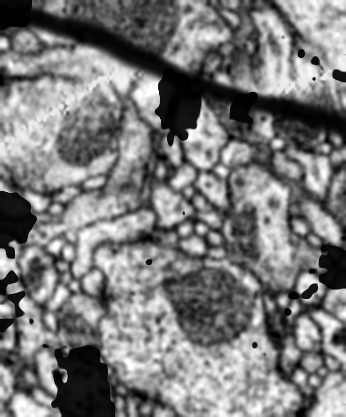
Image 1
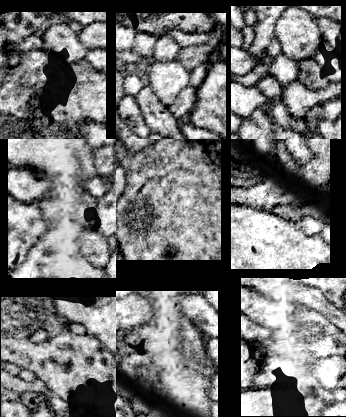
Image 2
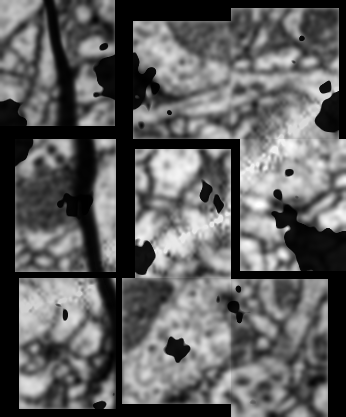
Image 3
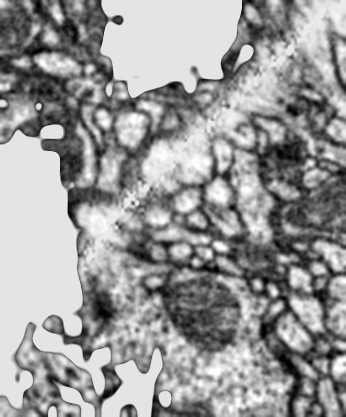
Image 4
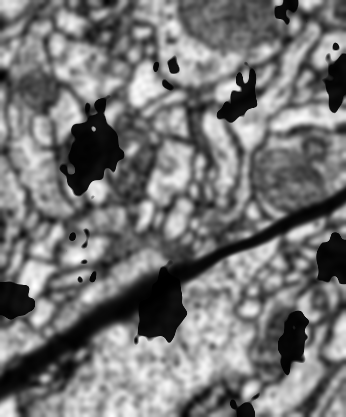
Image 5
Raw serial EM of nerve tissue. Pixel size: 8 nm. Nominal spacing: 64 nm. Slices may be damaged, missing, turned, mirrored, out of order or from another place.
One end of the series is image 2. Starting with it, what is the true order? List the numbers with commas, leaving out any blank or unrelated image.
2, 4, 3, 1, 5

